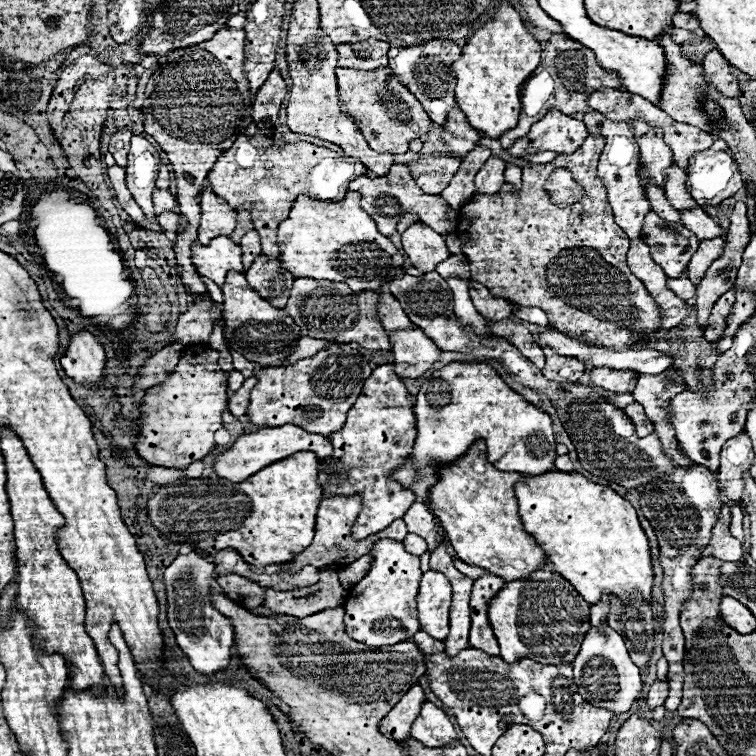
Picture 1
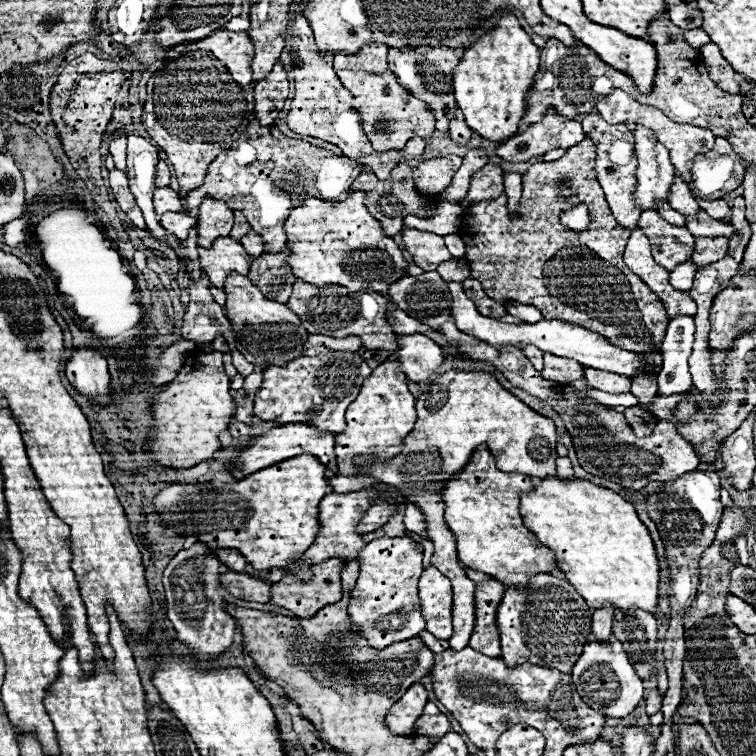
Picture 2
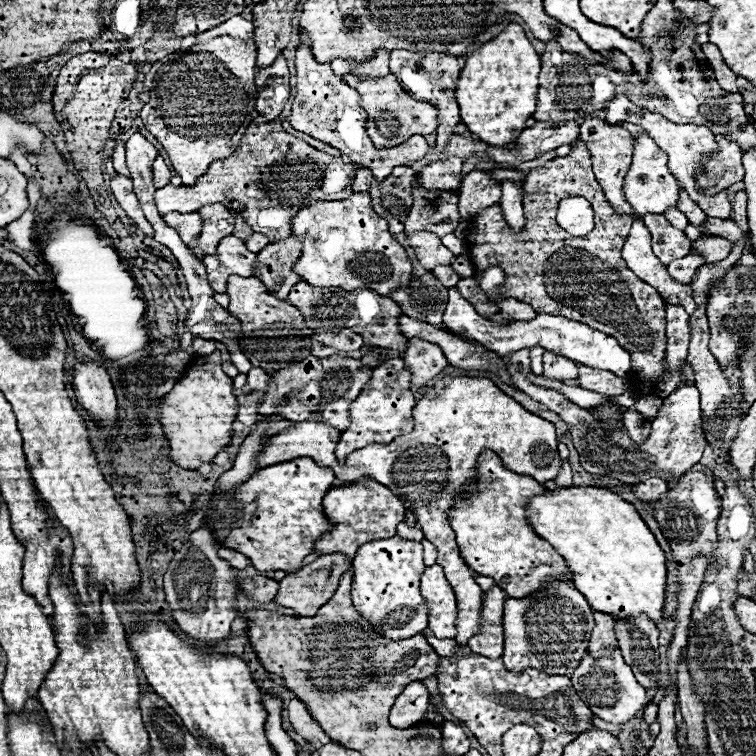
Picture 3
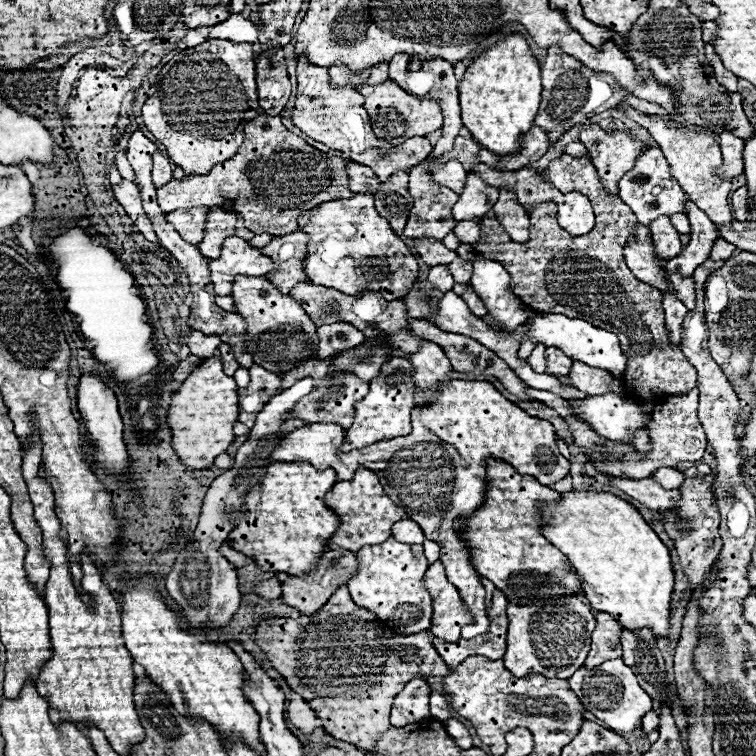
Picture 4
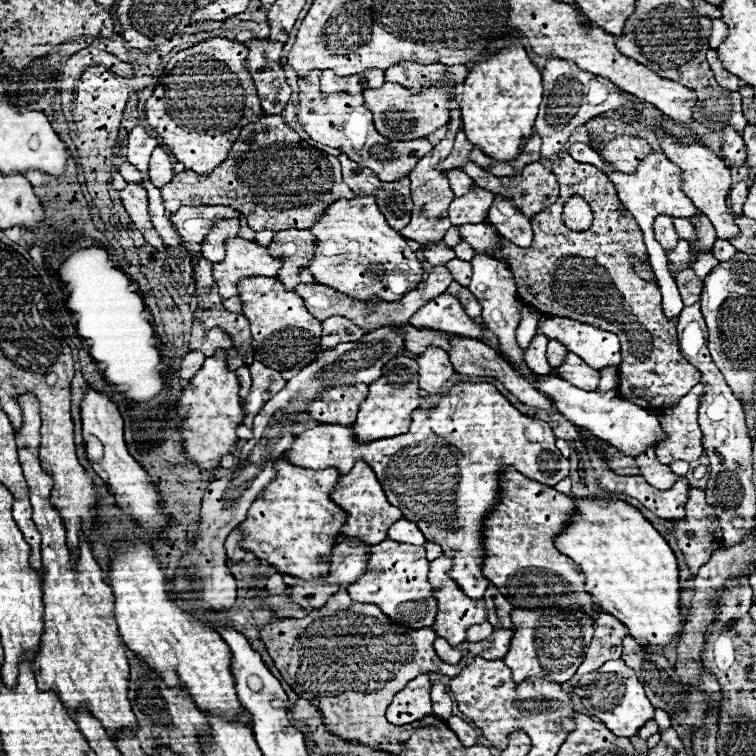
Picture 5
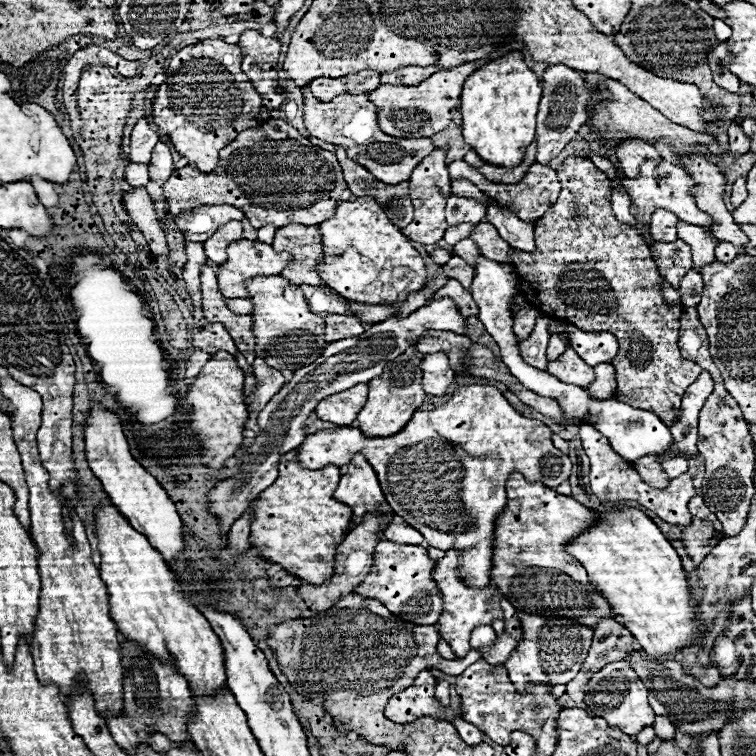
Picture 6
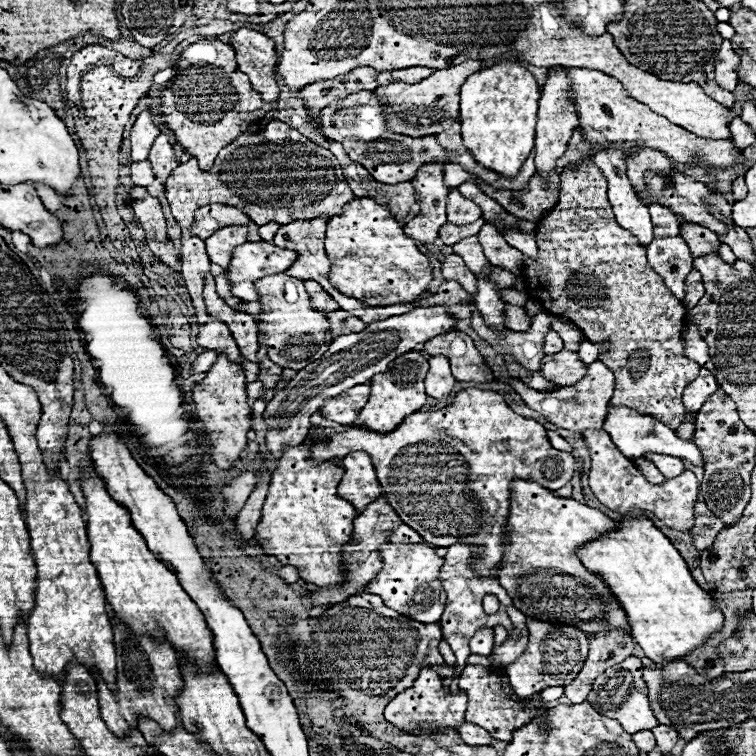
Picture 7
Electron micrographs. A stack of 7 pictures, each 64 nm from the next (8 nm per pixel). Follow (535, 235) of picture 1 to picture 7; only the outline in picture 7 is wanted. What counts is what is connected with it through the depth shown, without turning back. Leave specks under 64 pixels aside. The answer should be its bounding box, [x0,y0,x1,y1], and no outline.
[522,158,700,428]

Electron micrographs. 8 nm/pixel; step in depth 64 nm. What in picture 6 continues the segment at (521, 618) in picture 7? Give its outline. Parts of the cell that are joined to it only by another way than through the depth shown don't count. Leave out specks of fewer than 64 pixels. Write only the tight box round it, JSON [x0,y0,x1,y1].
[482,598,522,664]

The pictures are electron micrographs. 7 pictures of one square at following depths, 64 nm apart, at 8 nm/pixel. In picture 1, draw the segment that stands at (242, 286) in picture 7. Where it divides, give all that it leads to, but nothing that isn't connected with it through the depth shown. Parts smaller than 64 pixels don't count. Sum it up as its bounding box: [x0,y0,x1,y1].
[192,236,242,286]

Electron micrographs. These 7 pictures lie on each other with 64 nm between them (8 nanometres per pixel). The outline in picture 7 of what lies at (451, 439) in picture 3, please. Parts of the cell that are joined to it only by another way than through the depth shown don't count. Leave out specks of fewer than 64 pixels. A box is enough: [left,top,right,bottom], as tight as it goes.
[308,388,574,656]

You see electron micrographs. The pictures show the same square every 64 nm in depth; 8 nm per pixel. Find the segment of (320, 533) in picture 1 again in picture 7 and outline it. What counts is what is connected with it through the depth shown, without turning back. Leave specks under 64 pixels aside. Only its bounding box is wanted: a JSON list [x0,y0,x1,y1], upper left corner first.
[338,452,382,514]

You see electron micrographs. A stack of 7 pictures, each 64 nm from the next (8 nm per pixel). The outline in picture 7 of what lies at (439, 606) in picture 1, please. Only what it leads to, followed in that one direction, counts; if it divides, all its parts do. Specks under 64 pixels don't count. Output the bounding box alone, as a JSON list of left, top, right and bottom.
[440,544,512,672]

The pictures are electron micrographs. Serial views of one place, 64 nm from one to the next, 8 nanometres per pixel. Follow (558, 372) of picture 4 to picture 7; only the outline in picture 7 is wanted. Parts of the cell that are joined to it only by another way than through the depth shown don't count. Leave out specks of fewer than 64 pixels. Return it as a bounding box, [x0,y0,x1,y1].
[544,330,564,352]

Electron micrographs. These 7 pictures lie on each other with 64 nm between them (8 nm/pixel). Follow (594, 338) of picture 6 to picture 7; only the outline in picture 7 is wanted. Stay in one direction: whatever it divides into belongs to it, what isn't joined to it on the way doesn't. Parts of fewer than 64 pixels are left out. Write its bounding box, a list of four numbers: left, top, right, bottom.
[578,336,610,364]

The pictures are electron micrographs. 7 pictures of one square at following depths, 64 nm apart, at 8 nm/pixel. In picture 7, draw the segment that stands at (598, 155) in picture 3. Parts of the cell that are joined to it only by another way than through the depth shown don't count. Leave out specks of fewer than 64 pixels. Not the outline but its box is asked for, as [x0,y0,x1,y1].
[626,148,672,180]

